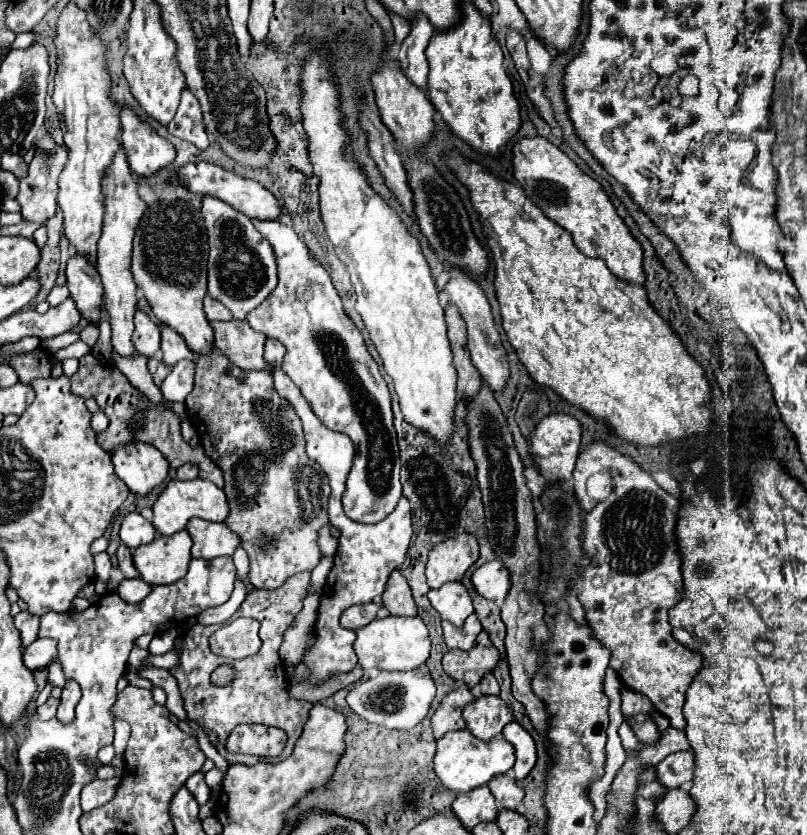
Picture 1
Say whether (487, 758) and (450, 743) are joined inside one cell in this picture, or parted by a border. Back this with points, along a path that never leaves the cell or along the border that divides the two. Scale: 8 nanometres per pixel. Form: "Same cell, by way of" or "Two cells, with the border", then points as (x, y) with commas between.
Same cell, by way of (469, 753)

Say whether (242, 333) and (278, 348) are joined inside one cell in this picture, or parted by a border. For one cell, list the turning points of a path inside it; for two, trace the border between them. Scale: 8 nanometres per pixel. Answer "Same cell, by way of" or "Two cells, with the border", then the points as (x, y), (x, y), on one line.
Two cells, with the border (266, 339), (264, 345), (264, 357), (266, 363), (269, 363), (270, 367), (272, 367), (273, 369)

